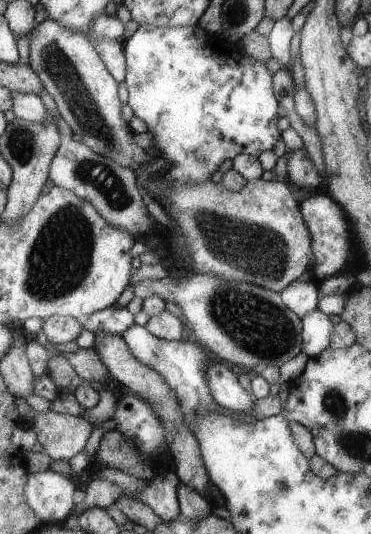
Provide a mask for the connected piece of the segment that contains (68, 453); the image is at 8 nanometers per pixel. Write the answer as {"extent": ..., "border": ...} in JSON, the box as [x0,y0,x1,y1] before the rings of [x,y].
{"extent":[29,411,93,461],"border":[[[53,411],[35,412],[29,426],[34,439],[44,446],[52,460],[69,461],[84,450],[93,425],[82,416],[59,414]]]}

